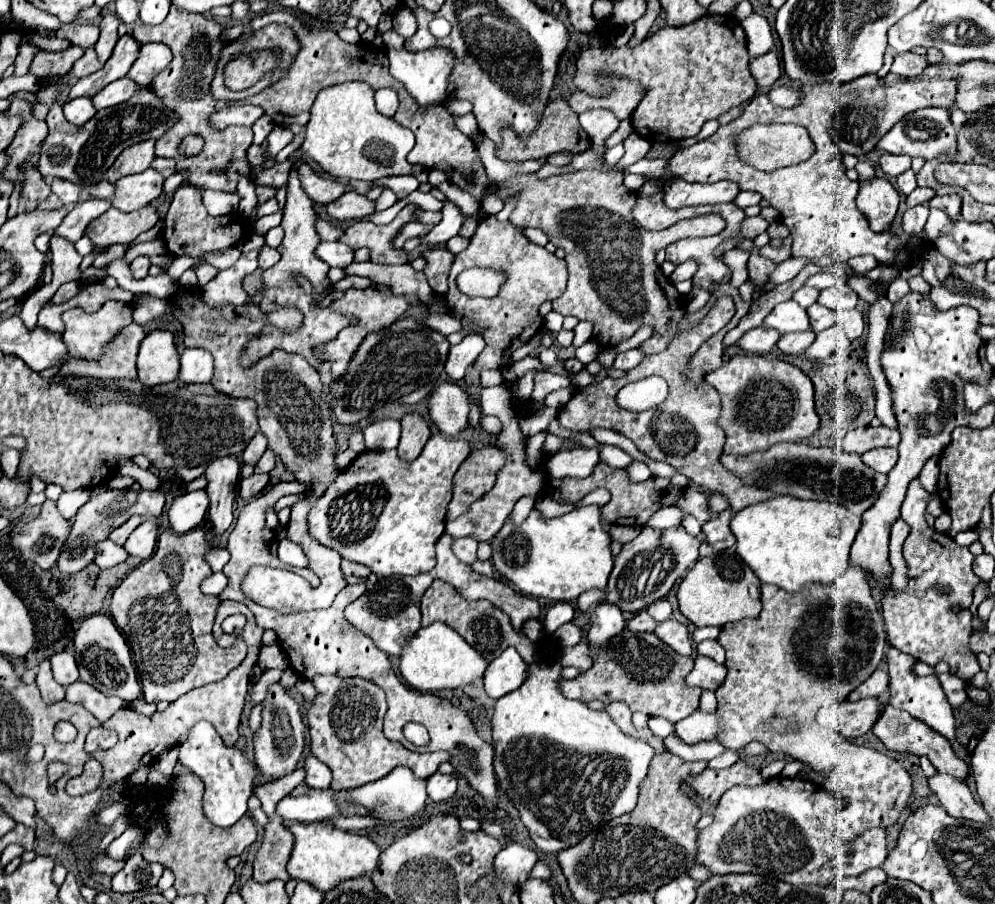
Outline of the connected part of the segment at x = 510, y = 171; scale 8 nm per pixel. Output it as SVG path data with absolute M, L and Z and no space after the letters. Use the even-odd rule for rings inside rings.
M482 135L478 139L478 153L480 153L480 159L484 161L486 173L493 184L502 183L517 173L534 173L542 167L536 159L520 162L500 161L496 157L494 149L490 149L490 145L482 143Z

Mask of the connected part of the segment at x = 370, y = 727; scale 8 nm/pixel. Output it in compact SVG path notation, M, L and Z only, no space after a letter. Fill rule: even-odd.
M324 675L314 679L314 687L318 691L318 697L306 715L308 739L310 739L312 755L332 769L332 775L334 775L332 789L352 789L352 787L360 787L364 783L376 781L384 777L388 771L392 771L396 765L410 767L416 773L416 777L430 777L442 761L448 761L448 755L444 753L418 755L418 753L406 751L400 743L392 743L384 737L382 717L386 713L386 699L384 699L384 691L380 691L380 687L376 687L374 683L368 683L366 679L336 679L334 675Z

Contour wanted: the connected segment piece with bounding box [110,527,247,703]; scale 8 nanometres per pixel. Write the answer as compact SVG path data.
M200 527L184 535L178 535L172 529L166 529L158 537L154 555L146 559L142 565L138 565L132 573L128 573L126 579L112 593L112 603L110 603L112 619L132 649L146 703L160 703L160 701L172 703L190 689L224 679L246 657L247 647L241 635L237 636L236 643L232 647L226 649L222 649L212 635L212 625L214 625L220 599L212 595L204 595L200 591L202 581L208 575L212 575L212 569L206 561L206 553L210 549L212 547L206 541L206 531Z

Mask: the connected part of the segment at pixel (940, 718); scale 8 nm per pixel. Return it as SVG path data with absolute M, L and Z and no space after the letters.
M890 647L886 651L886 663L888 663L888 675L890 675L890 703L902 711L908 711L916 719L924 721L928 727L944 735L950 743L956 741L956 717L952 711L952 705L948 703L944 689L938 681L938 677L916 677L910 673L910 667L914 665L914 657L908 653L902 653L896 647Z

